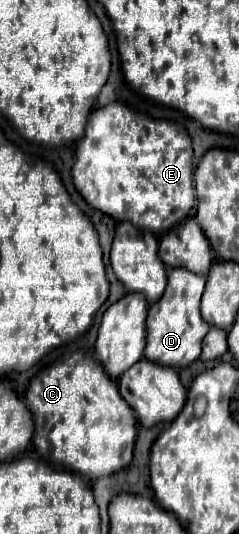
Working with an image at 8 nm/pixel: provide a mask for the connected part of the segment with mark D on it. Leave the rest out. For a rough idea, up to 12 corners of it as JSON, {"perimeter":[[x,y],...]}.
{"perimeter":[[168,269],[150,305],[144,357],[182,369],[210,331],[206,279]]}

